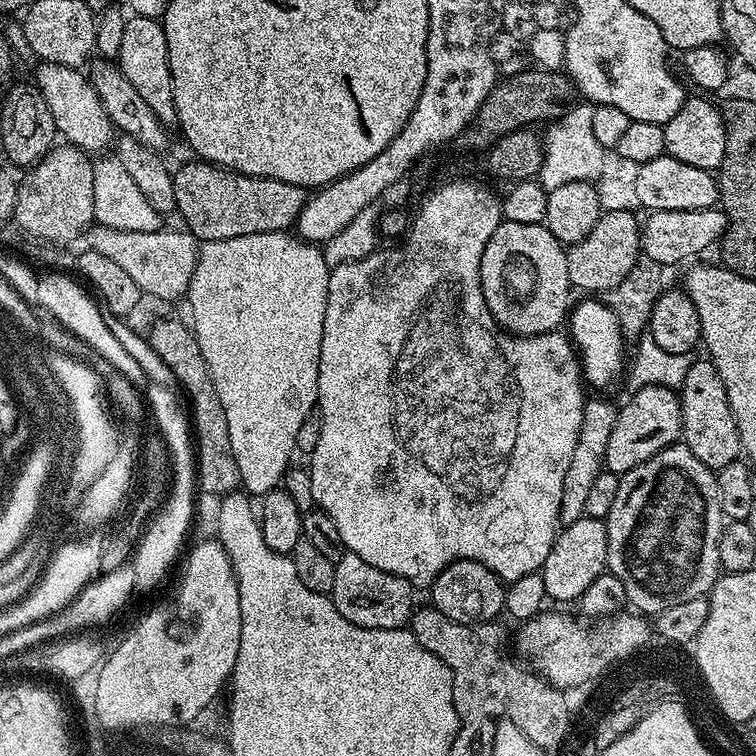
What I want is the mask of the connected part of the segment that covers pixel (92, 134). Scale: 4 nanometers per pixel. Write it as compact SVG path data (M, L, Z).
M40 62L35 66L34 83L42 98L46 98L46 106L50 109L50 118L54 118L57 133L69 145L80 148L87 154L95 154L103 148L111 149L114 144L114 129L106 110L102 108L102 98L94 90L87 75L79 68L61 64Z

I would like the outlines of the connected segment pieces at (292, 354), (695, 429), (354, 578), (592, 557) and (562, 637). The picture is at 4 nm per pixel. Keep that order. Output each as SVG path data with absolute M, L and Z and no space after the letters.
M267 232L203 241L196 253L194 274L186 293L192 333L202 350L218 402L226 410L240 483L243 491L253 492L256 498L281 487L284 473L293 463L298 429L317 407L318 362L330 269L317 245L288 235L292 234Z
M693 359L690 370L686 370L686 378L678 389L682 410L680 434L683 444L692 451L694 458L698 458L698 462L710 469L719 470L722 466L730 466L730 462L741 459L742 445L736 419L726 398L726 386L722 386L722 378L711 359L703 359Z
M345 551L344 557L335 561L334 586L330 593L334 606L346 622L374 630L390 630L405 627L411 621L413 585L401 576L378 570L377 565L363 561L358 554Z
M583 516L578 522L563 525L557 531L556 541L546 554L546 562L540 567L542 582L546 582L549 601L579 601L582 594L608 567L608 526L598 517Z
M545 610L533 620L523 621L519 625L520 633L514 636L519 659L526 662L537 676L543 676L549 684L561 690L576 688L602 675L611 664L619 665L635 657L645 647L643 644L648 640L648 632L650 636L649 621L647 624L643 615L632 610L621 610L592 623L580 620Z

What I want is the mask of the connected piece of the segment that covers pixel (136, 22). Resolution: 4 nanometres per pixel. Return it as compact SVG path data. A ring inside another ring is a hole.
M129 15L126 30L122 33L122 50L118 63L122 74L126 74L126 78L130 78L130 86L134 86L134 90L138 90L138 95L146 101L158 119L165 126L175 125L176 107L174 106L170 58L163 23L159 19L151 20L145 16Z

